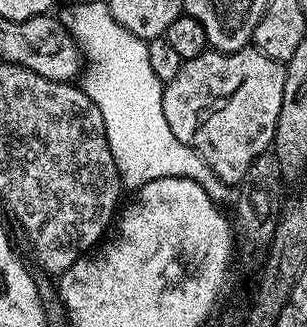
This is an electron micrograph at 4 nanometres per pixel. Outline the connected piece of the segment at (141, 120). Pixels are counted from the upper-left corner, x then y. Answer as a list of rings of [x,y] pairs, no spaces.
[[[122,85],[122,93],[126,93],[126,97],[122,97],[122,105],[114,101],[114,105],[102,105],[100,108],[110,150],[118,172],[122,174],[123,186],[133,191],[144,183],[152,183],[152,179],[190,177],[200,183],[204,191],[208,191],[208,195],[219,207],[233,206],[239,200],[239,190],[227,181],[221,181],[204,158],[196,155],[192,147],[180,143],[176,135],[172,135],[172,127],[168,127],[168,119],[164,119],[164,107],[158,109],[158,89],[161,86]]]

